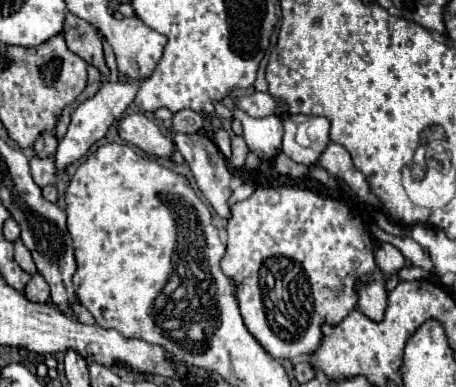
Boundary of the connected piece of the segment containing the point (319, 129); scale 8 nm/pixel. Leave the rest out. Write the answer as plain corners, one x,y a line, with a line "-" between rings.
288,116
282,120
282,124
284,124
282,152
298,164
312,166
328,146
328,120
324,120
322,116

